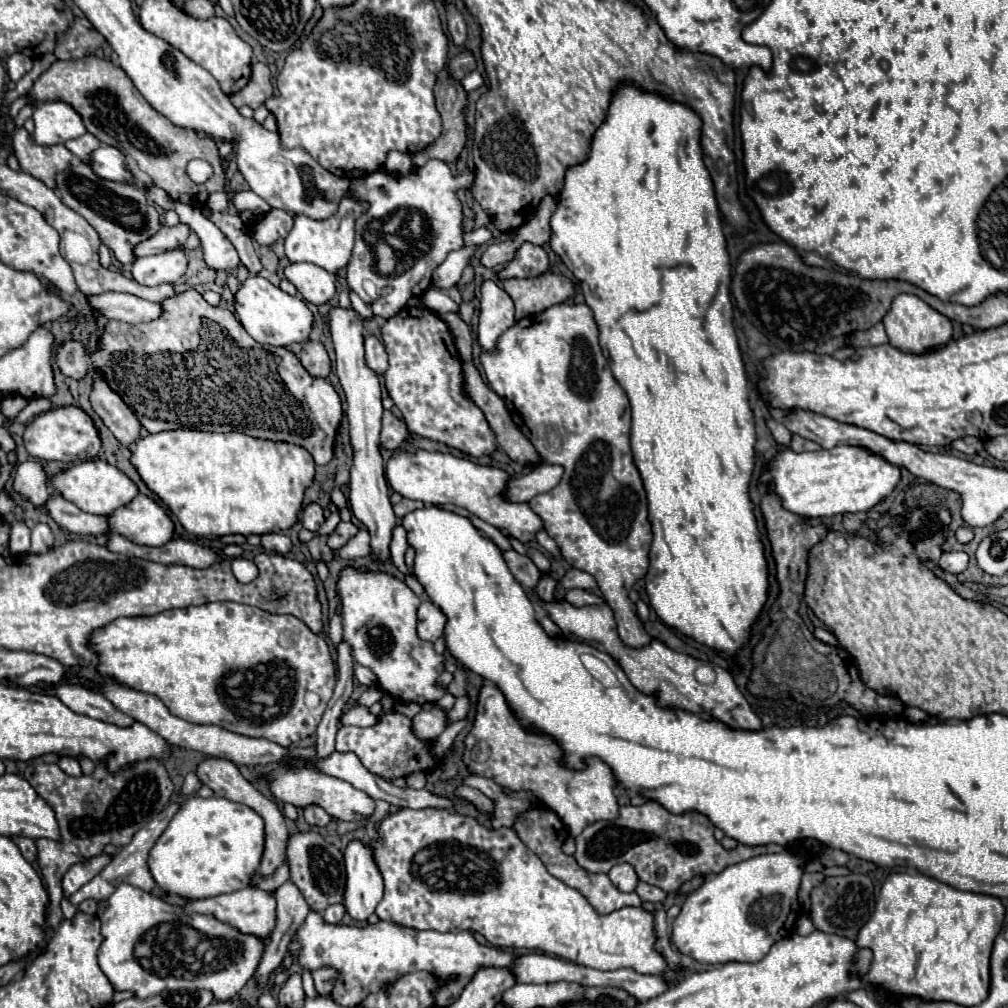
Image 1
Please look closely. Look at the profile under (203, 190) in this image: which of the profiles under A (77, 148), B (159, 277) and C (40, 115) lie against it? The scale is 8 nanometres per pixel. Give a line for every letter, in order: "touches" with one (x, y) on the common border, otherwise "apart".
A: touches (95, 137)
B: apart
C: touches (71, 107)

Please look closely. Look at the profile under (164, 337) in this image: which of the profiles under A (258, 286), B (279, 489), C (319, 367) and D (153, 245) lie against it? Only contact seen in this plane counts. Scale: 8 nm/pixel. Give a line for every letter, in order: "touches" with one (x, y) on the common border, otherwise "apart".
A: touches (258, 341)
B: touches (241, 433)
C: touches (307, 371)
D: apart

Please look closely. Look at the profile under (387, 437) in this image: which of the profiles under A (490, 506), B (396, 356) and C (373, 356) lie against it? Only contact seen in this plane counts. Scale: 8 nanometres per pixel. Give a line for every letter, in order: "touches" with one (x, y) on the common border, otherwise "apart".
A: touches (398, 449)
B: touches (406, 427)
C: apart

